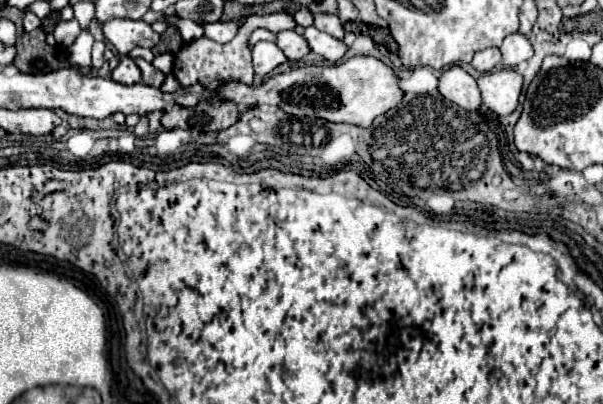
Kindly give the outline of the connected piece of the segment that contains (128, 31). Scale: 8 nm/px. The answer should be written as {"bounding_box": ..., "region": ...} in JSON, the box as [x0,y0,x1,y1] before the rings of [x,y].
{"bounding_box":[103,20,159,54],"region":[[[109,20],[103,24],[103,34],[121,54],[129,54],[135,46],[153,48],[159,42],[159,34],[143,20]]]}

